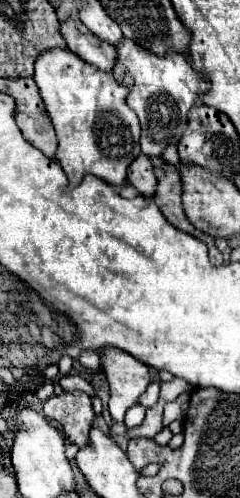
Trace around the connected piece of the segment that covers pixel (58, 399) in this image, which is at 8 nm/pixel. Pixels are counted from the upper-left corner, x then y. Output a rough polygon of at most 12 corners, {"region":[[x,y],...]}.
{"region":[[83,391],[51,395],[43,415],[59,419],[65,437],[85,447],[93,425]]}

